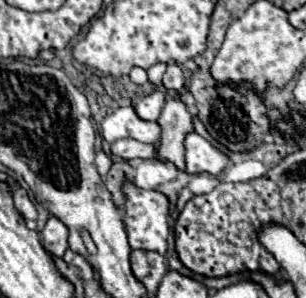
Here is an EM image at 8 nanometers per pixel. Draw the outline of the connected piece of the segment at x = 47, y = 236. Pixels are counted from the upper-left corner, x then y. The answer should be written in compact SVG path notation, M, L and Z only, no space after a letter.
M50 216L46 226L42 228L42 244L52 256L64 256L68 248L68 228L56 218Z

